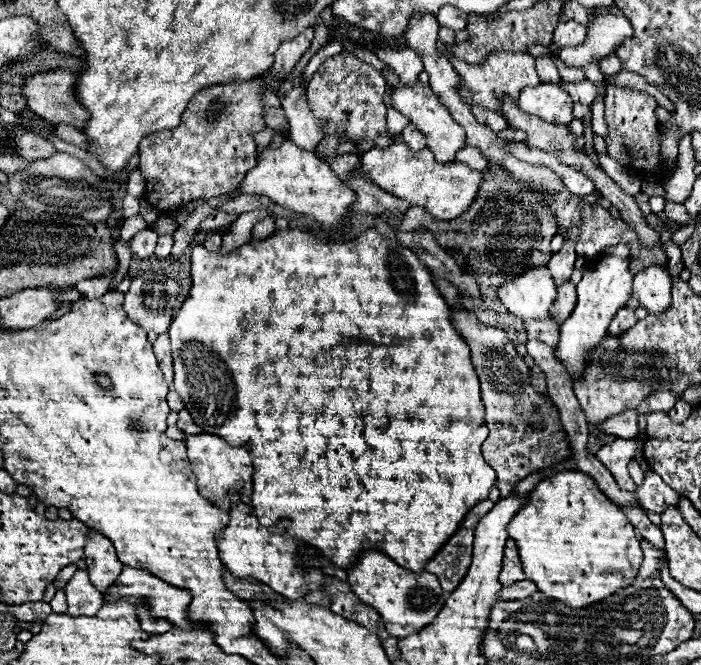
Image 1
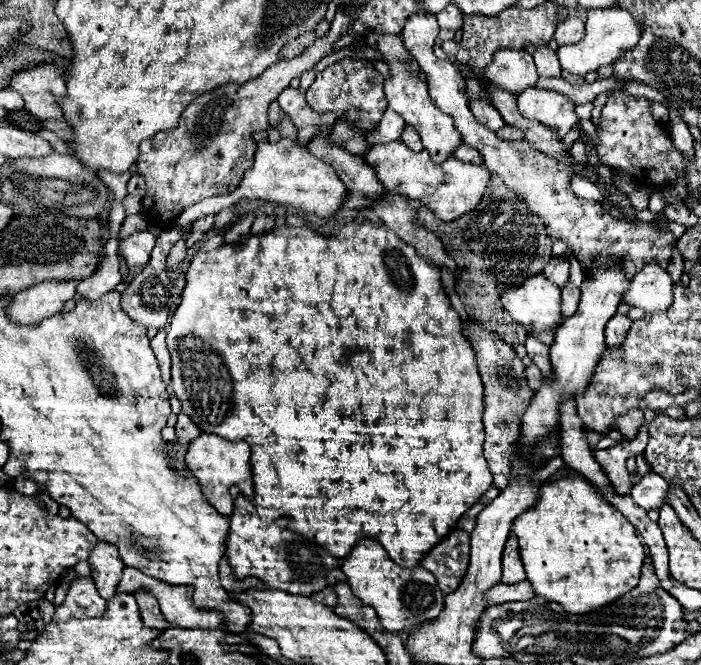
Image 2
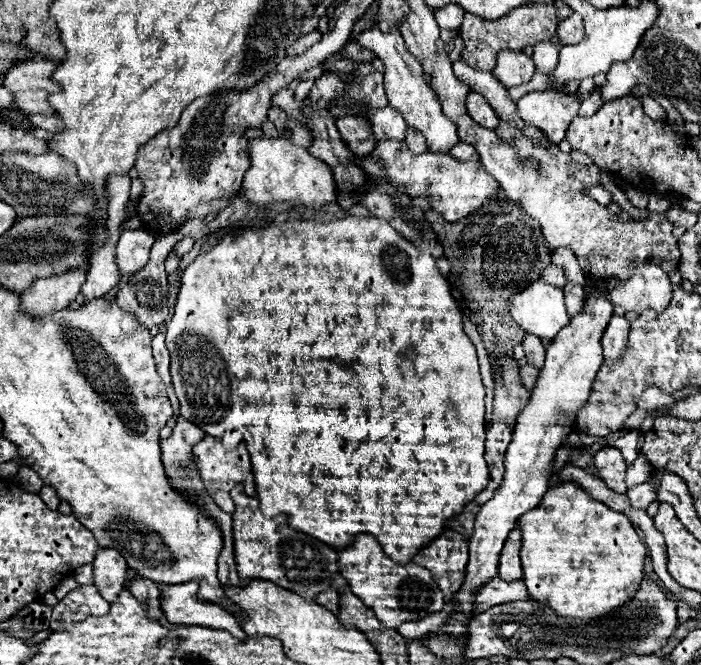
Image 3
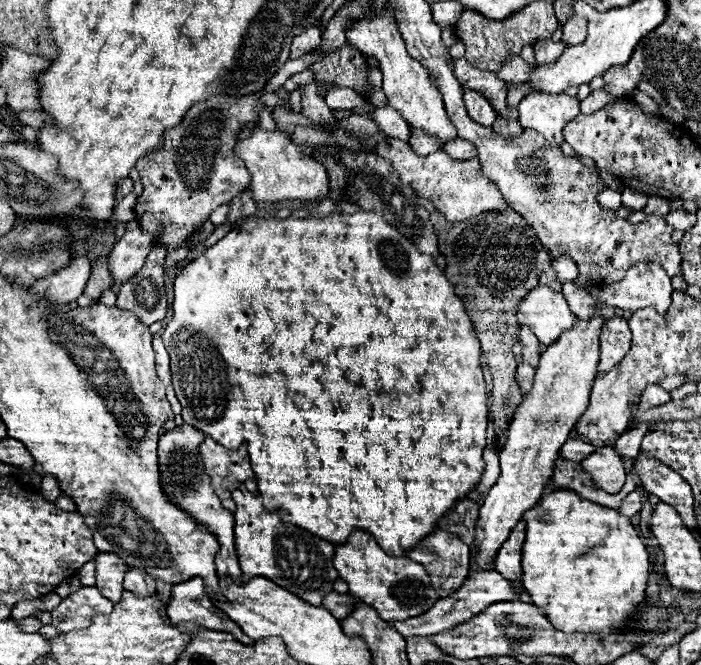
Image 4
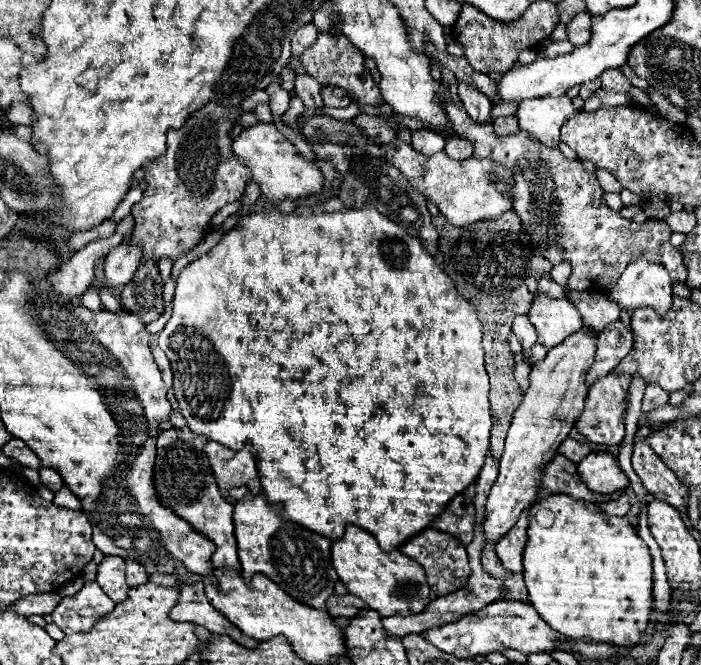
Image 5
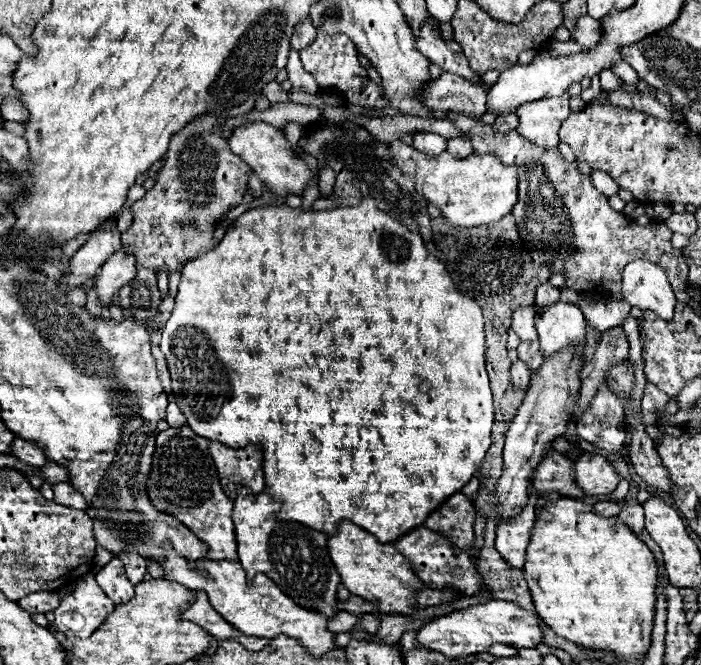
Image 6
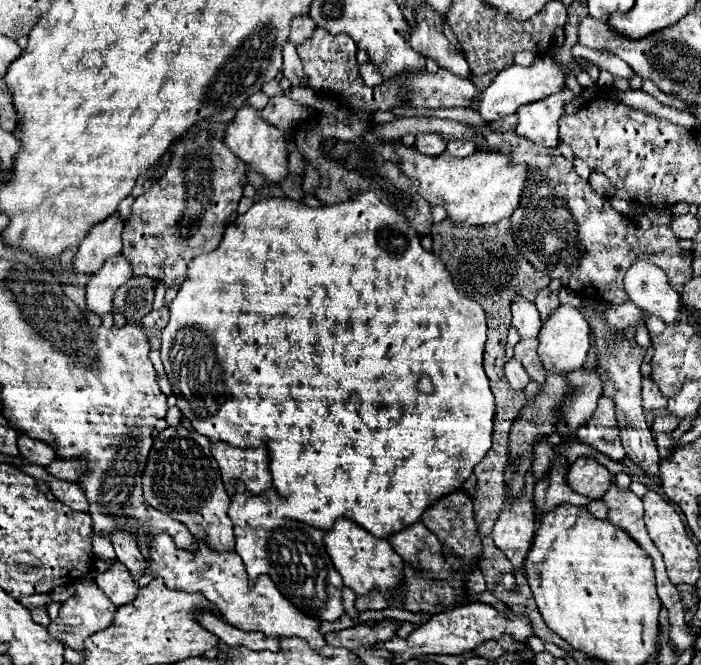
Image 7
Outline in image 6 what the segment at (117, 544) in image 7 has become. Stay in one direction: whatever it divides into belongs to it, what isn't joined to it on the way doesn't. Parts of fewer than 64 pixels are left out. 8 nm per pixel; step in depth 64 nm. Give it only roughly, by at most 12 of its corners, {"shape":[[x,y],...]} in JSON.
{"shape":[[118,552],[130,582],[146,574],[146,560],[138,552]]}

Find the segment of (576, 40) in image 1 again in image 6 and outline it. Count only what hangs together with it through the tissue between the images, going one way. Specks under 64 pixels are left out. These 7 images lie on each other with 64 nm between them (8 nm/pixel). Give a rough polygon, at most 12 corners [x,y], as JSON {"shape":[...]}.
{"shape":[[580,16],[574,40],[594,48],[602,38],[602,26],[590,16]]}

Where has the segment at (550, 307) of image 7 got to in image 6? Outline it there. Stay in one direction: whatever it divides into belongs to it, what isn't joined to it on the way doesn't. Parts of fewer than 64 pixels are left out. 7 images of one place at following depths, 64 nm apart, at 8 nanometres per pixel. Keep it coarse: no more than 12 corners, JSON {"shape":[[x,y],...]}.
{"shape":[[544,282],[536,290],[536,308],[552,306],[560,300],[560,290]]}

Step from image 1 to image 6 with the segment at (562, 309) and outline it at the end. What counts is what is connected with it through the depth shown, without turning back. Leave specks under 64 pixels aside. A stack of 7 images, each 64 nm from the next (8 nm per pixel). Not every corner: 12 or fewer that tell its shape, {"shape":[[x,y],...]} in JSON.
{"shape":[[594,296],[578,306],[598,332],[622,326],[632,306]]}

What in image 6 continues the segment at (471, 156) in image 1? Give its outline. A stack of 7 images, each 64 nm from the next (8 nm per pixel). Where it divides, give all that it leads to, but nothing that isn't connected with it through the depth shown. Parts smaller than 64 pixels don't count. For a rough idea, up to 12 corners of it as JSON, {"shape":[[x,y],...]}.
{"shape":[[468,138],[448,140],[448,152],[454,158],[470,156],[472,144]]}

